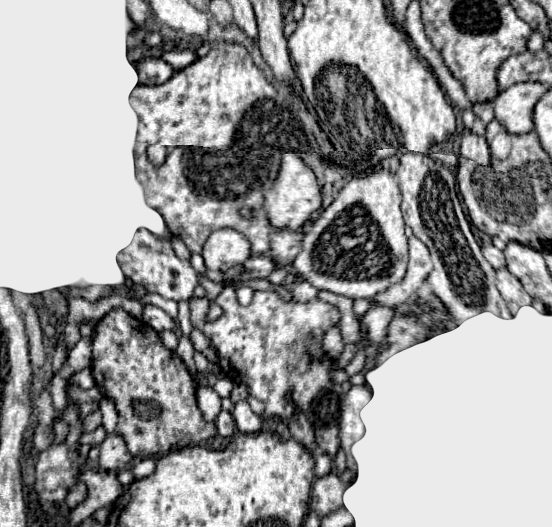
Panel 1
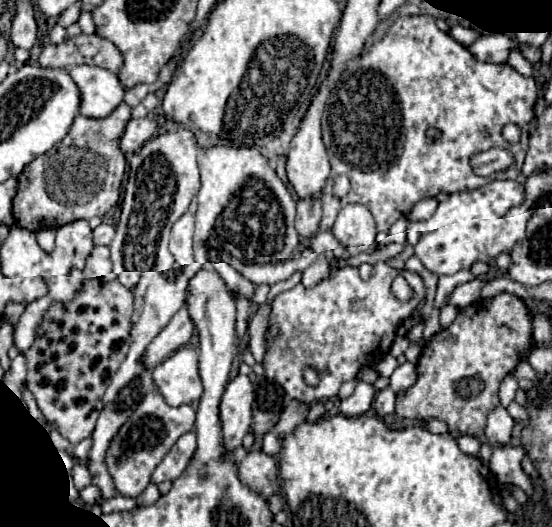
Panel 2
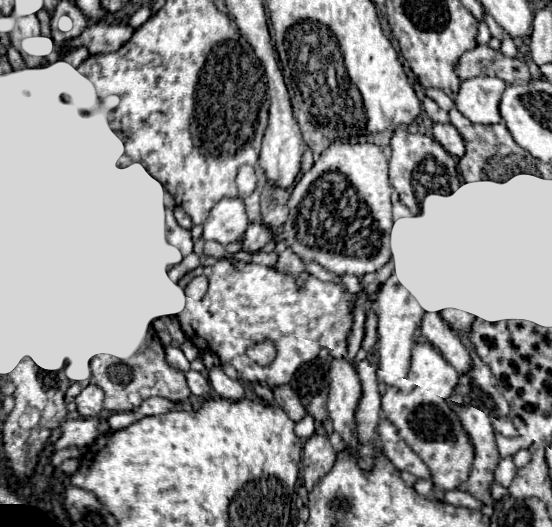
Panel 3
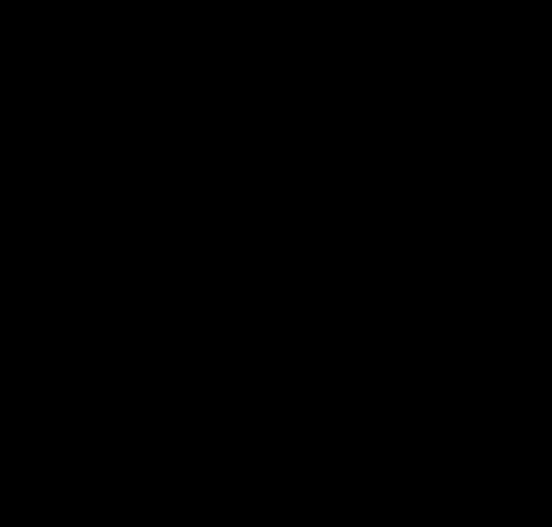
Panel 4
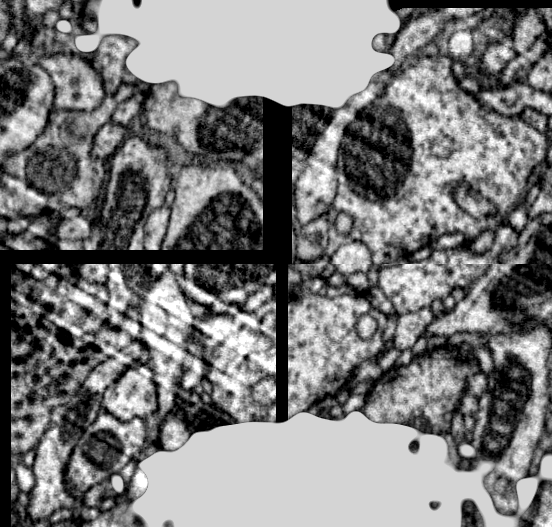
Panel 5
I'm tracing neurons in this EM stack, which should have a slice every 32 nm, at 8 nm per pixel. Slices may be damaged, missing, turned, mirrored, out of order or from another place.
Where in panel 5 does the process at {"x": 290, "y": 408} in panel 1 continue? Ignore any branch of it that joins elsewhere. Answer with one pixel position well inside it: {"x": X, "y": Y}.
{"x": 315, "y": 352}

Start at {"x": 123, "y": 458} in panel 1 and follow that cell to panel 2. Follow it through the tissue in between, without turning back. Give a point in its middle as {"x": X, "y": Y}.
{"x": 500, "y": 428}

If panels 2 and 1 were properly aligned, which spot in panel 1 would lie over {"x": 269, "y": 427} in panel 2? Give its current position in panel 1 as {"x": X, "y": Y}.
{"x": 322, "y": 449}

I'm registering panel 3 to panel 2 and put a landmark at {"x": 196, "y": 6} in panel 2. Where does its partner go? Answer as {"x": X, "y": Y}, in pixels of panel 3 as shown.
{"x": 388, "y": 6}

